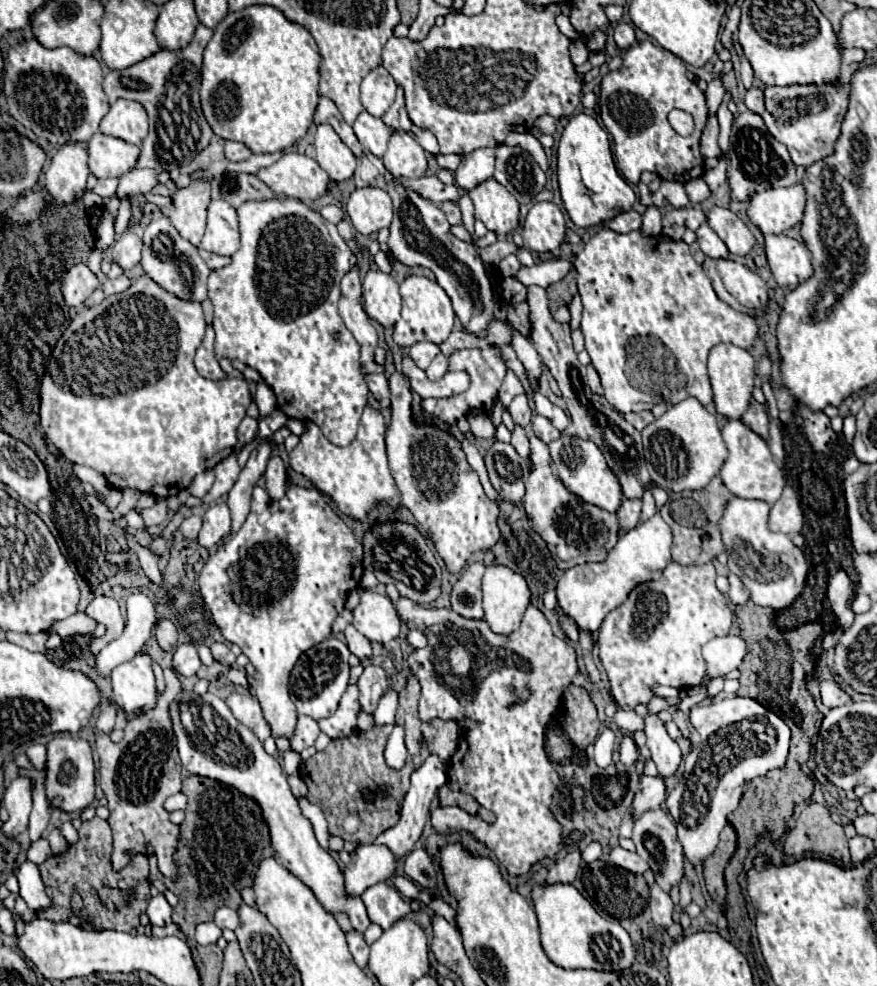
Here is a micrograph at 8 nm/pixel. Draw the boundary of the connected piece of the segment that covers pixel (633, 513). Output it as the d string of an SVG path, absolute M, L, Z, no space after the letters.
M633 498L633 500L623 500L621 508L617 510L617 518L621 518L621 526L625 526L625 532L635 528L635 524L639 522L639 512L641 512L643 500L641 498Z

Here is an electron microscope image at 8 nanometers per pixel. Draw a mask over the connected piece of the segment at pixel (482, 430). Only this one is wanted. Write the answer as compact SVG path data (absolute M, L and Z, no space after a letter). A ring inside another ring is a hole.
M471 410L467 414L467 420L469 420L469 426L471 426L471 432L479 438L493 438L495 434L495 426L493 422L489 420L489 416L481 410Z

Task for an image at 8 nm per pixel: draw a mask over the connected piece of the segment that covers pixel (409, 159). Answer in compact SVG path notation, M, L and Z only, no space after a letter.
M395 132L389 140L389 150L383 156L385 168L395 178L421 178L427 170L425 150L409 132Z

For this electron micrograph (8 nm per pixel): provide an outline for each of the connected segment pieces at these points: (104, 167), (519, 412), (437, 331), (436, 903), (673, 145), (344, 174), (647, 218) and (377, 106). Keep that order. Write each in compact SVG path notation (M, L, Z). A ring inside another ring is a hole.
M97 132L87 142L87 152L89 152L89 170L93 176L119 178L137 164L141 148L121 138Z
M519 394L513 398L513 402L509 404L509 412L513 416L513 422L519 426L527 426L531 422L531 416L533 416L529 400L525 394Z
M407 276L399 290L403 298L403 312L399 322L395 324L393 340L399 346L411 346L419 340L429 340L435 344L441 344L443 340L447 340L455 322L455 312L447 292L435 280L429 280L427 276Z
M433 898L431 900L431 904L429 904L437 914L441 914L449 924L453 924L453 926L457 926L457 922L455 922L455 918L457 918L457 912L445 902L445 900L437 900L437 898Z
M645 40L625 50L623 66L607 72L601 80L599 116L613 138L615 164L627 182L637 184L645 170L675 182L689 182L703 174L705 162L699 154L699 136L707 122L705 96L697 84L687 78L685 62L665 48ZM673 108L693 116L695 130L691 136L683 138L671 128L667 116Z
M329 124L317 126L313 146L317 150L317 164L331 176L331 180L343 182L353 176L357 158L341 142L341 138L337 138L337 132Z
M663 202L661 206L649 206L647 212L643 214L643 226L641 230L645 230L645 234L661 234L661 216L663 216L663 208L667 204Z
M379 66L377 70L371 70L361 82L361 104L369 114L381 118L393 104L395 92L397 84L393 76L383 66Z

